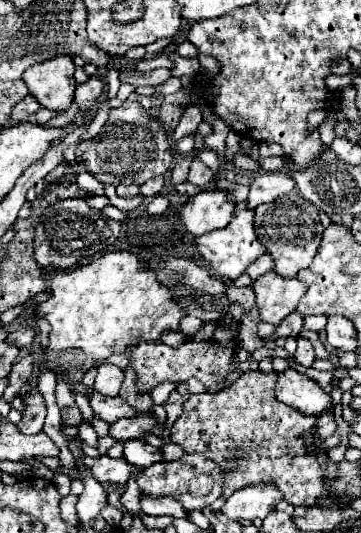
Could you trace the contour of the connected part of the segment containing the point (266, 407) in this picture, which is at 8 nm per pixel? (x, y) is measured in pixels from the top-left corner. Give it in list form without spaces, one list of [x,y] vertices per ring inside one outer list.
[[[246,371],[234,381],[236,385],[232,383],[216,395],[190,395],[184,403],[182,417],[172,425],[170,441],[184,447],[186,453],[206,453],[220,465],[224,473],[222,499],[228,499],[234,491],[254,481],[272,477],[288,503],[314,507],[316,499],[328,491],[328,483],[322,481],[316,461],[316,417],[280,403],[274,397],[276,377],[276,371],[268,375]]]

